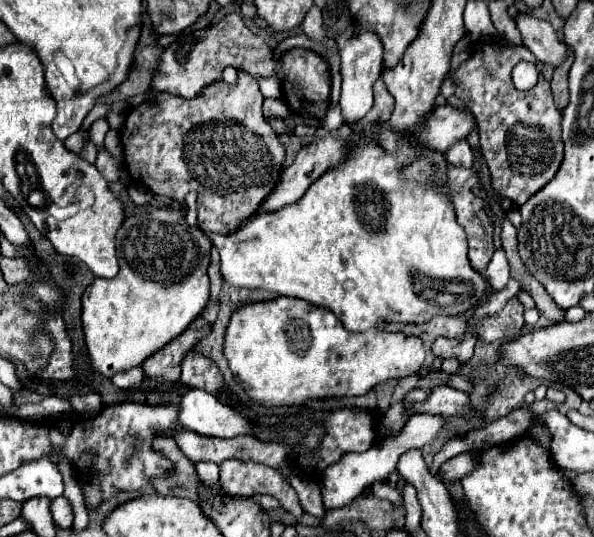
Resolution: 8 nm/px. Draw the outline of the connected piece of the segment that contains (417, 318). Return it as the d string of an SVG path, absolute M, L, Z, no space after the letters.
M366 141L366 143L360 143L360 147L356 147L356 151L352 151L352 155L346 159L346 163L334 171L328 171L326 175L322 175L316 183L312 183L312 187L308 189L308 193L304 193L304 197L290 205L290 207L284 207L280 211L274 211L274 213L268 213L268 215L262 215L258 217L256 227L258 231L254 231L254 227L242 227L240 231L230 234L210 233L206 234L212 243L218 247L220 251L220 275L226 283L230 283L234 289L266 289L266 291L272 291L276 295L284 295L284 297L296 297L296 299L304 299L316 307L324 307L328 311L332 311L336 317L340 317L342 325L348 329L348 331L368 331L368 329L374 329L378 327L378 323L382 323L384 319L386 321L396 321L396 323L424 323L436 315L462 315L466 313L468 309L476 307L476 303L480 303L480 299L486 299L488 293L490 293L490 285L486 283L486 279L476 273L472 267L470 267L470 261L468 261L468 247L466 247L466 235L464 235L464 229L460 229L458 221L456 221L456 215L454 215L454 209L450 205L450 201L446 199L446 191L444 189L430 189L430 187L424 187L424 185L416 185L412 181L402 181L398 177L398 169L408 165L412 159L416 159L418 155L424 155L428 159L432 159L434 163L438 163L440 167L444 167L446 159L444 159L444 153L436 153L436 151L428 151L428 149L414 149L410 147L408 143L400 145L400 151L398 153L386 153L382 151L378 145Z

